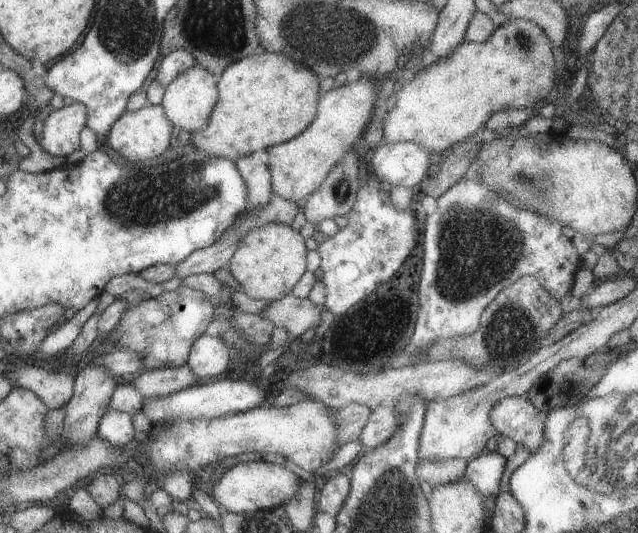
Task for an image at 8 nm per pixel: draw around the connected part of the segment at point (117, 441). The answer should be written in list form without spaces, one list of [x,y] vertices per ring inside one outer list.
[[[108,408],[106,413],[100,417],[97,433],[104,441],[108,441],[116,447],[132,444],[134,429],[132,428],[131,415]]]

